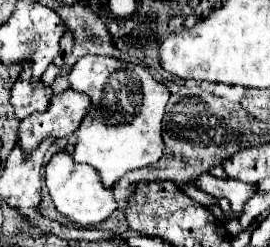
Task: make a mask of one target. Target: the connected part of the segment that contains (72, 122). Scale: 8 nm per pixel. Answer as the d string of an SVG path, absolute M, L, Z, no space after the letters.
M66 89L54 95L44 113L34 113L34 117L22 119L18 145L30 153L44 137L70 137L78 129L82 117L86 117L86 109L90 109L90 97L86 97L86 93Z

